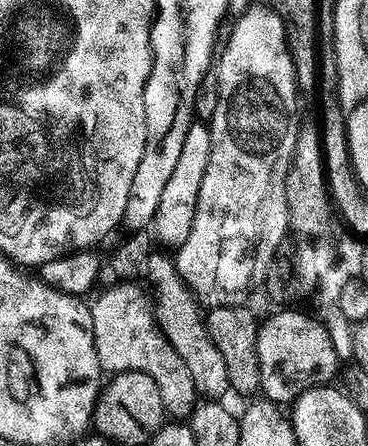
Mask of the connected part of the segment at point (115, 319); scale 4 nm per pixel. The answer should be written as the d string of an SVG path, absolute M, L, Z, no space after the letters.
M118 281L115 284L115 287L106 287L102 292L99 290L88 303L94 344L103 372L148 373L148 377L152 377L160 389L160 397L167 412L174 417L189 416L196 403L192 373L188 373L182 358L162 336L162 330L155 323L153 312L148 306L147 292L134 281Z

